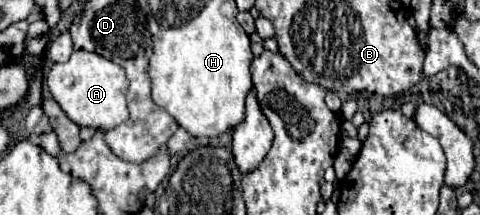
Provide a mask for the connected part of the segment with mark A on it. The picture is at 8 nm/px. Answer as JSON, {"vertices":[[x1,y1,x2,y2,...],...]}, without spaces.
{"vertices":[[82,49,74,51,68,61,56,63,50,69,46,83,48,83,48,89,54,97,54,101,80,127,94,127,94,129,110,131,128,119,126,73,120,65,116,65,110,59,104,59,98,53,90,53,90,51,82,51]]}

